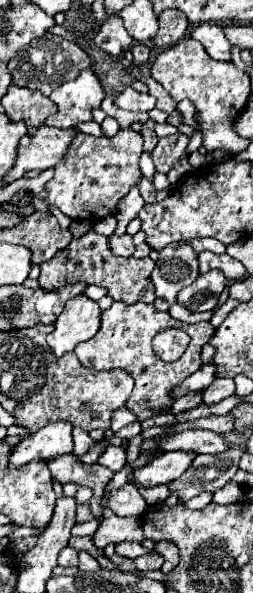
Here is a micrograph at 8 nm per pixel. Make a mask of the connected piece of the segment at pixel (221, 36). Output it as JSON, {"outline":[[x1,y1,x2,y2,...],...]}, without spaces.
{"outline":[[201,23,191,31,191,37,197,39,213,59,231,61,231,43,225,39,225,33,219,25]]}

